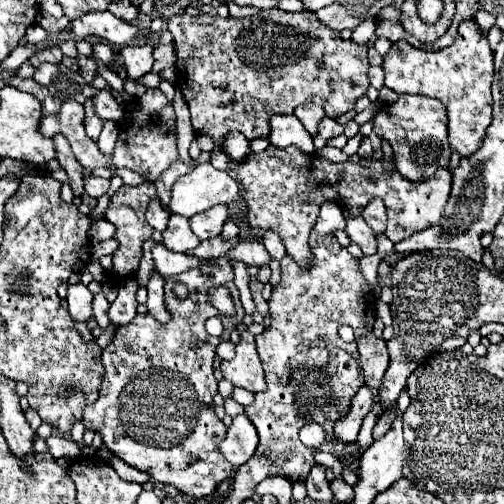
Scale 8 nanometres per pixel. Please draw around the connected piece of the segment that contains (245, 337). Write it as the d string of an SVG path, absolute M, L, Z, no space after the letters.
M241 332L241 342L237 344L235 358L229 362L221 362L219 368L223 372L223 378L229 380L233 386L245 388L253 394L267 390L263 366L255 350L255 338L249 332Z

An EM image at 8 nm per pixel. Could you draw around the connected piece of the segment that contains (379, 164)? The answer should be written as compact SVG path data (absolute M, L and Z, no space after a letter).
M269 146L265 152L251 152L239 168L241 170L235 172L235 180L243 188L243 220L249 228L249 236L263 240L263 234L267 230L277 232L285 244L287 254L303 270L309 270L313 264L313 252L307 240L323 202L337 202L341 208L345 208L345 214L353 218L359 216L375 196L381 198L387 208L385 236L391 242L399 242L439 222L443 204L447 202L451 190L451 172L447 168L439 168L435 176L427 180L411 182L403 178L395 170L395 166L391 170L385 170L383 160L373 160L371 166L361 166L355 162L335 164L315 154L303 154L297 146L289 146L283 150Z

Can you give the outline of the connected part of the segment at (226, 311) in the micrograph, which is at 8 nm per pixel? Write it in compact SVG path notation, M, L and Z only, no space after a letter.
M225 286L211 288L209 294L207 294L207 302L209 302L211 306L215 306L221 316L233 316L233 314L235 314L233 298L231 298L231 294L229 294L229 290L227 290Z

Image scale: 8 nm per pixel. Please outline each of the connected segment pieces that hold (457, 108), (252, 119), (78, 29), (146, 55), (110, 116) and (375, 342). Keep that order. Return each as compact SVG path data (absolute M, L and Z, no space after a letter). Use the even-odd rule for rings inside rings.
M473 20L459 26L455 42L439 52L425 52L411 44L393 44L383 62L385 86L397 94L423 94L445 104L449 114L451 150L467 158L481 146L485 130L491 124L491 82L493 82L493 52L487 38Z
M277 8L259 12L251 18L219 18L209 14L177 14L167 22L169 32L173 34L173 44L177 50L177 82L185 96L185 102L191 110L191 124L197 134L207 134L221 146L223 136L227 132L241 132L247 140L257 136L269 136L269 118L273 114L293 114L293 110L303 102L315 102L323 106L329 118L337 118L347 110L353 110L357 98L367 94L369 88L369 60L367 46L359 46L353 40L343 40L339 32L327 40L329 26L317 20L315 12L279 12ZM311 52L321 52L315 60L317 74L307 72L307 64L303 60L311 60Z
M89 12L81 18L71 20L71 30L77 38L87 38L87 36L97 36L103 38L115 46L121 46L133 38L139 36L139 28L135 24L127 24L111 12Z
M145 44L145 46L125 46L121 48L121 56L125 60L125 68L129 78L137 80L143 78L145 74L151 72L153 68L153 44Z
M101 90L95 98L93 98L93 106L95 106L95 114L103 121L113 121L120 123L124 116L125 110L109 90Z
M361 336L357 340L359 354L361 354L361 370L365 376L365 384L379 388L381 378L389 366L389 354L387 354L387 342L383 338Z

